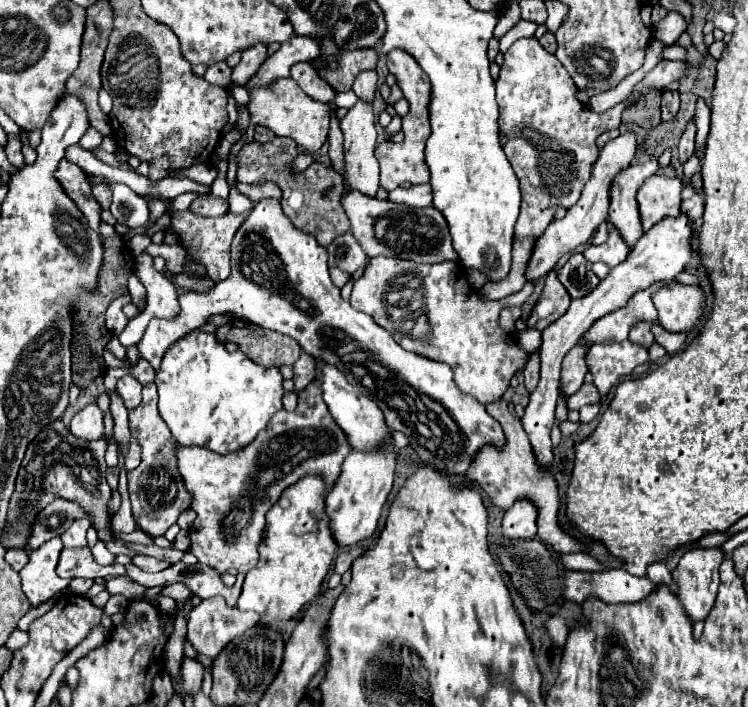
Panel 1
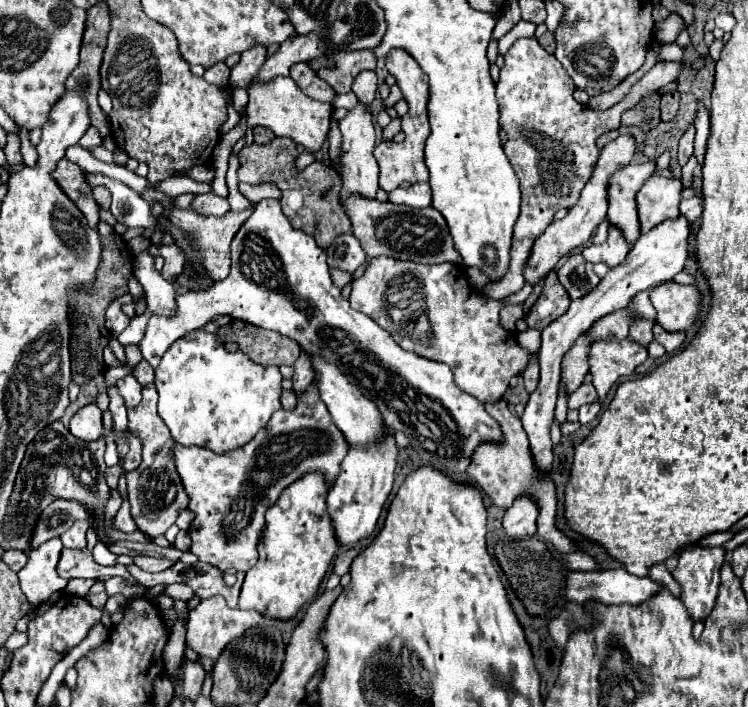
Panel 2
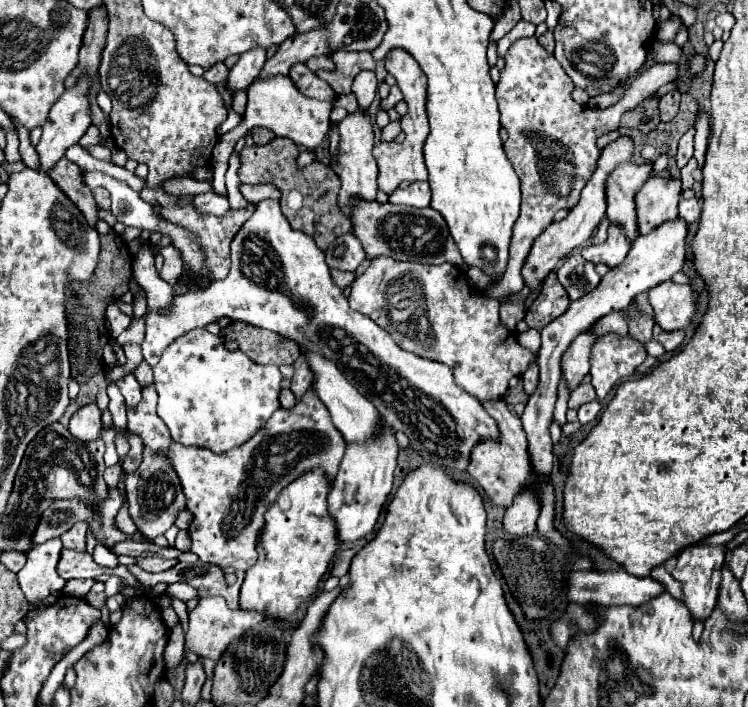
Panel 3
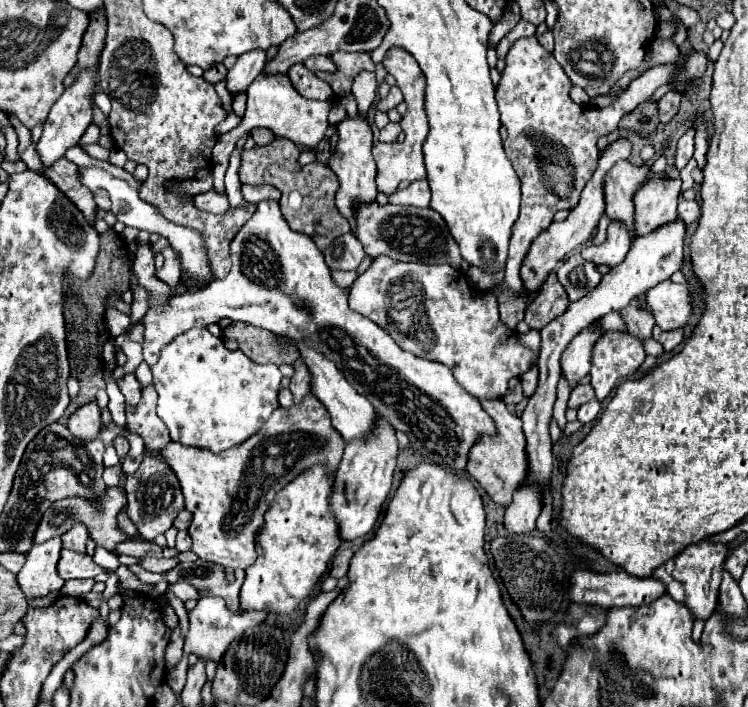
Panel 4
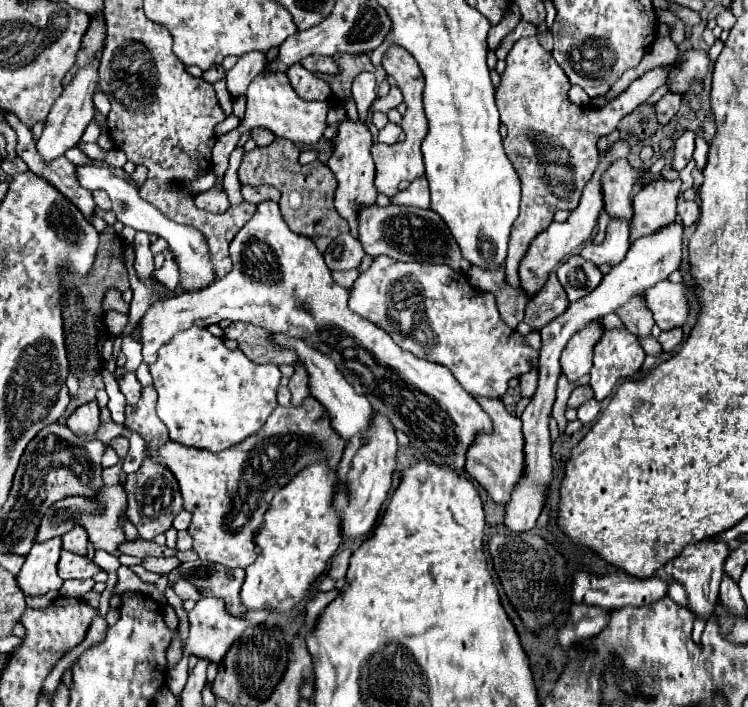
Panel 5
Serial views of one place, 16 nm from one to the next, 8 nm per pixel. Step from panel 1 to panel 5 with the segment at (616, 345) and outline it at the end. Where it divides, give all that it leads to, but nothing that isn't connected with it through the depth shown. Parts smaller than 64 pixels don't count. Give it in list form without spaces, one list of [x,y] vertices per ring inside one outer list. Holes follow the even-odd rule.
[[[606,330],[594,348],[594,366],[590,370],[588,384],[594,390],[594,398],[602,402],[620,378],[630,378],[640,370],[644,358],[642,346],[628,330]]]

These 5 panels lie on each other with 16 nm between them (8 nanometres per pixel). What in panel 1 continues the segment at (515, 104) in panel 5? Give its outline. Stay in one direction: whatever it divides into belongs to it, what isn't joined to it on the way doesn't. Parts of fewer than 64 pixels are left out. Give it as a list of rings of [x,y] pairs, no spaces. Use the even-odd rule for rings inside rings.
[[[520,38],[510,46],[504,54],[504,66],[500,68],[500,78],[496,82],[496,98],[500,106],[500,132],[506,134],[506,156],[520,180],[522,208],[514,226],[510,272],[500,282],[486,283],[480,290],[486,300],[502,300],[522,290],[526,284],[524,268],[530,260],[532,244],[544,234],[558,208],[570,208],[578,202],[580,192],[590,178],[592,166],[598,160],[596,138],[606,130],[620,126],[620,116],[628,104],[636,104],[648,90],[660,90],[670,82],[680,80],[686,68],[684,62],[662,60],[634,86],[624,102],[612,106],[608,112],[594,112],[574,98],[576,86],[572,84],[572,78],[564,72],[564,66],[554,54],[548,54],[536,38]]]

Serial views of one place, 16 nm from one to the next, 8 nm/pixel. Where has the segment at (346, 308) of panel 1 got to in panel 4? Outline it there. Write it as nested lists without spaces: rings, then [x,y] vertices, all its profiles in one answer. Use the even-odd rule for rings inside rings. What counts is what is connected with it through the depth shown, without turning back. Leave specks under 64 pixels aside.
[[[264,200],[256,206],[254,216],[234,236],[230,244],[230,256],[232,256],[232,270],[228,272],[228,276],[224,276],[222,280],[214,280],[208,288],[176,294],[172,298],[172,304],[168,304],[168,308],[150,308],[146,312],[146,316],[142,318],[144,324],[142,354],[146,364],[156,364],[158,352],[172,340],[172,336],[180,332],[186,332],[194,326],[218,324],[222,318],[228,318],[232,322],[240,320],[266,328],[276,334],[302,340],[306,346],[334,360],[334,364],[340,368],[344,378],[356,388],[356,392],[368,396],[376,412],[388,418],[388,422],[396,430],[402,430],[410,438],[410,446],[426,462],[448,466],[452,472],[460,474],[466,468],[468,450],[478,440],[478,436],[496,432],[492,418],[482,410],[480,402],[456,384],[456,378],[444,364],[422,360],[414,354],[404,352],[388,336],[388,332],[372,324],[372,320],[366,320],[364,316],[348,308],[348,294],[344,288],[334,284],[322,252],[316,248],[312,238],[290,230],[288,222],[280,212],[278,202]]]

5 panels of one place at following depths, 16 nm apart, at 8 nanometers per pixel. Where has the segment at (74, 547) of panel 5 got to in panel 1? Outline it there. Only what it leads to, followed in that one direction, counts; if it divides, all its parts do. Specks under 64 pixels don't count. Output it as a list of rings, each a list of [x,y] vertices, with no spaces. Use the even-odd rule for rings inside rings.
[[[76,520],[76,524],[72,524],[72,528],[68,528],[68,532],[64,532],[60,536],[64,546],[86,546],[86,530],[88,528],[90,528],[88,520]]]

